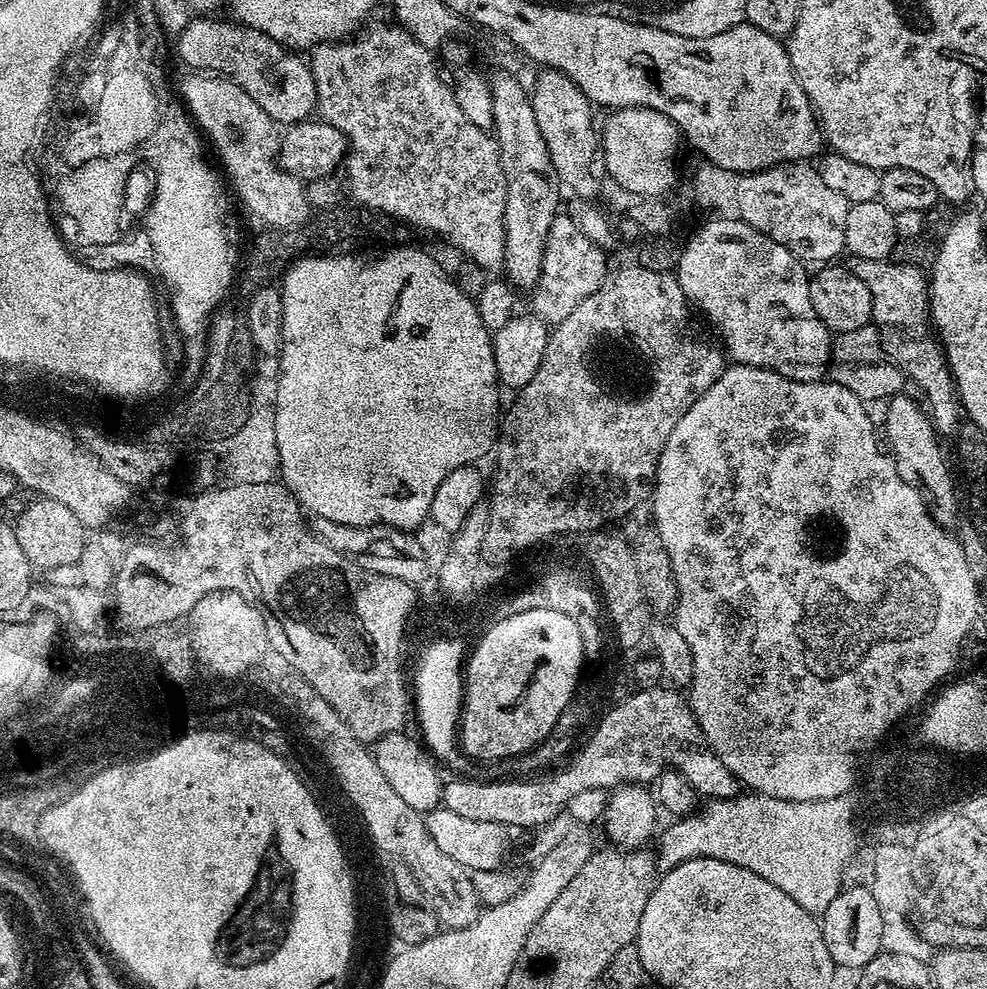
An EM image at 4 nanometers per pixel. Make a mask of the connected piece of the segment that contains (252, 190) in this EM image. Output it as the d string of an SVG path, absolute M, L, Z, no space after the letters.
M192 72L188 75L190 76L183 80L180 88L178 86L178 94L198 130L205 136L207 143L210 146L212 144L221 164L219 167L233 195L236 198L238 196L249 212L266 222L265 225L269 227L289 228L290 225L300 224L307 220L312 208L308 205L305 183L297 176L285 172L277 160L280 149L280 132L277 122L230 77L206 72Z

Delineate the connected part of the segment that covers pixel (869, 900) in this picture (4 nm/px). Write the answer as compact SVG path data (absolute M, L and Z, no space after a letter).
M845 887L837 891L834 902L826 906L820 929L830 950L830 958L841 969L865 968L882 950L882 915L871 887Z

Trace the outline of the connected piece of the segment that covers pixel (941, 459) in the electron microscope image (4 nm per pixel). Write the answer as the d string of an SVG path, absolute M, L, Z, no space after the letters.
M895 395L887 401L888 409L884 412L884 428L882 424L882 436L886 441L887 451L896 464L898 474L902 474L902 482L906 482L906 486L914 486L930 518L934 518L934 522L938 522L946 529L955 529L962 516L961 500L957 496L958 484L954 479L949 457L948 460L944 457L932 418L922 407L921 401L911 400L906 395Z

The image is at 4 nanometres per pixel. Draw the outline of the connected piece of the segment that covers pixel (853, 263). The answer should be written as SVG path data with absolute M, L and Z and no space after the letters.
M852 256L847 261L847 268L862 282L866 282L866 290L870 290L872 299L872 324L881 338L884 352L891 360L894 356L904 356L904 364L912 360L912 356L943 356L944 349L937 337L934 335L933 325L930 323L930 284L924 276L912 264L903 264L897 258L886 260L867 260Z

